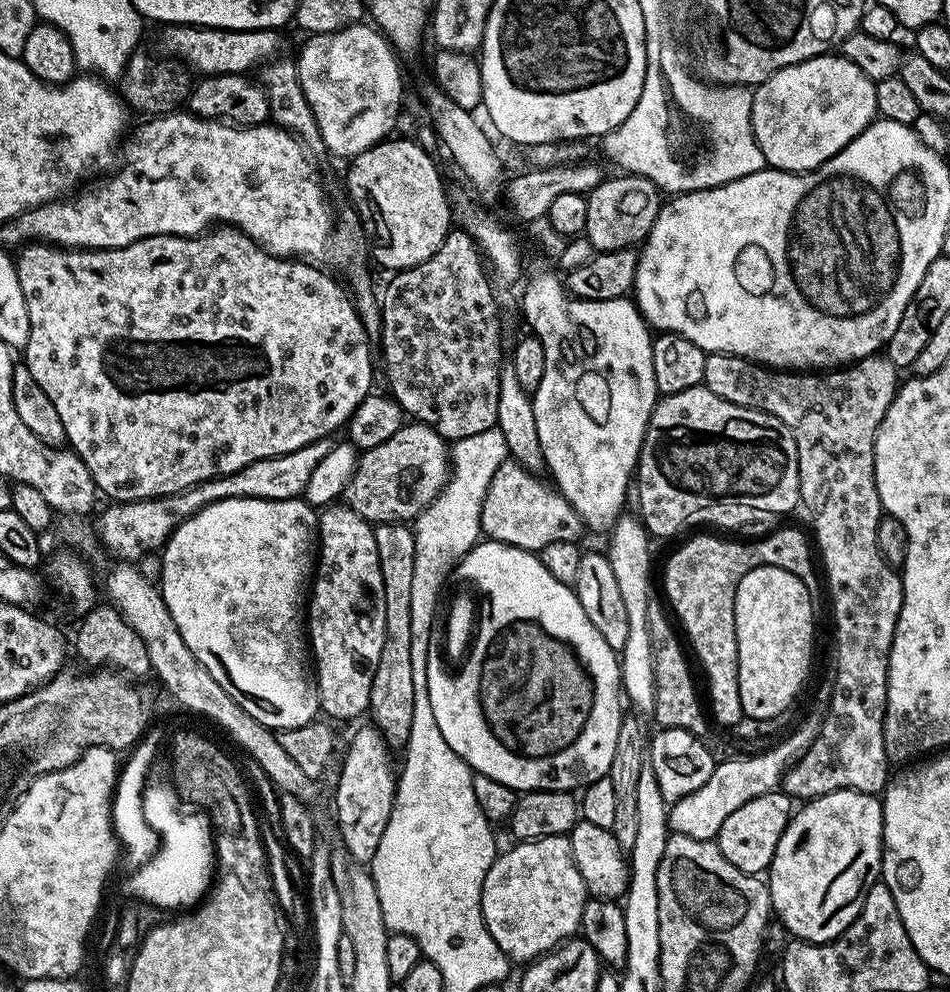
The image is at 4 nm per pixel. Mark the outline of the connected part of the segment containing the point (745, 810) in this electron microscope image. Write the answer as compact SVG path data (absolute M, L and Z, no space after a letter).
M773 790L758 794L758 798L750 798L746 806L738 806L738 810L734 810L734 814L730 814L726 822L722 822L722 830L716 835L714 842L722 850L726 862L738 866L738 870L749 874L767 873L774 858L774 850L778 850L778 838L782 838L793 815L794 801L787 792Z

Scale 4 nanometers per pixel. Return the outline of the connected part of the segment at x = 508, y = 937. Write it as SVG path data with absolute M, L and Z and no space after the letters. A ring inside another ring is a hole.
M568 836L526 840L513 845L509 852L501 851L490 866L482 882L480 905L488 931L487 939L494 945L495 951L506 954L509 961L516 963L517 960L520 966L524 966L539 956L545 956L564 941L573 939L580 932L582 910L590 897L582 882L582 874L578 874Z

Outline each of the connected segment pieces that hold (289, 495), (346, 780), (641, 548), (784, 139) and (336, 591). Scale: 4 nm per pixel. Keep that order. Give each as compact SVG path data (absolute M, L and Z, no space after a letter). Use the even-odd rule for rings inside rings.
M325 438L310 442L310 446L302 446L302 450L290 450L290 454L282 454L274 458L262 458L258 462L250 462L242 470L229 476L219 476L180 492L176 496L160 496L157 500L130 500L127 502L112 502L100 516L100 521L94 524L94 532L110 551L124 562L136 562L143 554L144 548L163 549L168 537L180 521L202 510L207 504L216 500L230 498L258 498L259 500L294 500L303 497L306 482L310 474L314 474L318 462L330 454L333 441Z
M374 726L360 728L348 744L340 777L336 780L336 824L340 827L339 843L359 863L367 865L382 842L386 822L390 822L392 804L396 801L397 773L392 772L388 743Z
M621 515L607 537L606 555L610 566L614 566L614 578L618 581L618 591L626 606L626 618L630 618L630 635L626 646L619 649L620 682L623 695L637 708L635 711L651 713L656 707L656 679L654 678L654 650L648 629L648 602L652 592L652 548L648 545L650 533L639 515Z
M843 54L815 56L806 62L786 66L761 84L755 85L752 92L754 138L762 150L765 165L783 172L809 172L822 166L822 162L834 158L838 150L858 138L858 134L868 128L876 115L875 83Z
M340 502L323 509L318 516L318 563L306 605L306 636L314 657L320 712L333 721L352 720L368 712L370 686L378 654L382 654L386 594L372 530L373 525Z

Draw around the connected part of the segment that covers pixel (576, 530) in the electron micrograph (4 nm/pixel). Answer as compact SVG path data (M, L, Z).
M511 458L498 466L498 474L494 474L490 490L486 490L486 498L482 502L480 531L487 539L536 554L542 546L550 546L550 542L579 541L580 535L585 535L584 523L570 502L566 502L564 495L551 483L543 484L540 479L537 473L527 472Z

